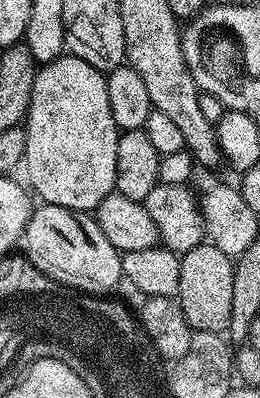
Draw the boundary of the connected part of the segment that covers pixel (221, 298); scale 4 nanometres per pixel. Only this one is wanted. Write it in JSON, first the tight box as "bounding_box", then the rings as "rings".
{"bounding_box":[177,244,235,335],"rings":[[[202,244],[180,255],[177,303],[187,316],[187,324],[195,332],[224,335],[231,324],[231,296],[235,293],[235,262],[230,255],[212,244]]]}

